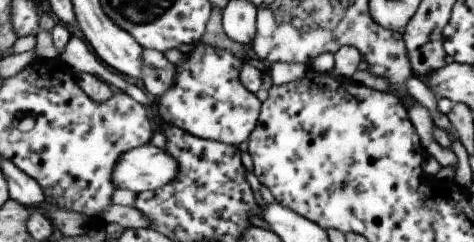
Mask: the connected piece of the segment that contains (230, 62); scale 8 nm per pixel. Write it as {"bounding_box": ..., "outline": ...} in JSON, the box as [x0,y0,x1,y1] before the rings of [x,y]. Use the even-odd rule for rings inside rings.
{"bounding_box":[153,40,261,146],"outline":[[[201,40],[196,41],[191,52],[184,54],[184,59],[175,64],[177,73],[174,84],[159,97],[153,97],[159,110],[160,116],[168,124],[188,131],[201,139],[210,139],[230,146],[237,146],[249,139],[250,133],[258,124],[261,102],[250,92],[239,79],[243,60],[233,52],[204,44]]]}

